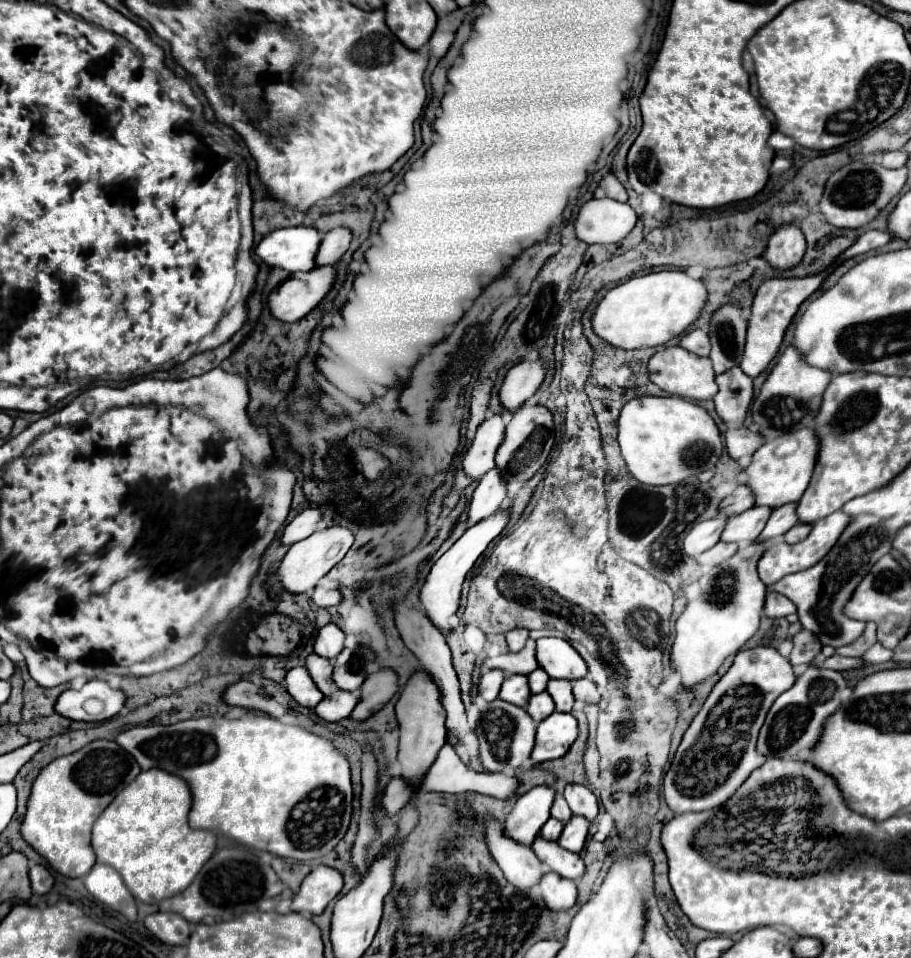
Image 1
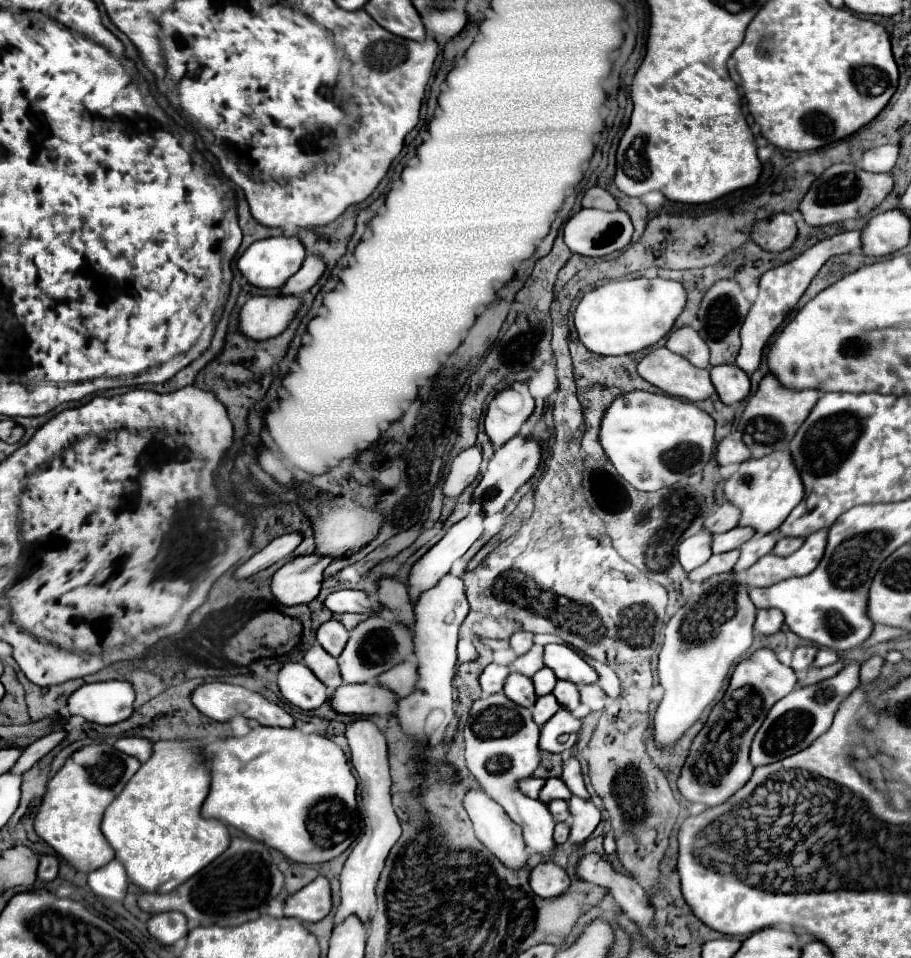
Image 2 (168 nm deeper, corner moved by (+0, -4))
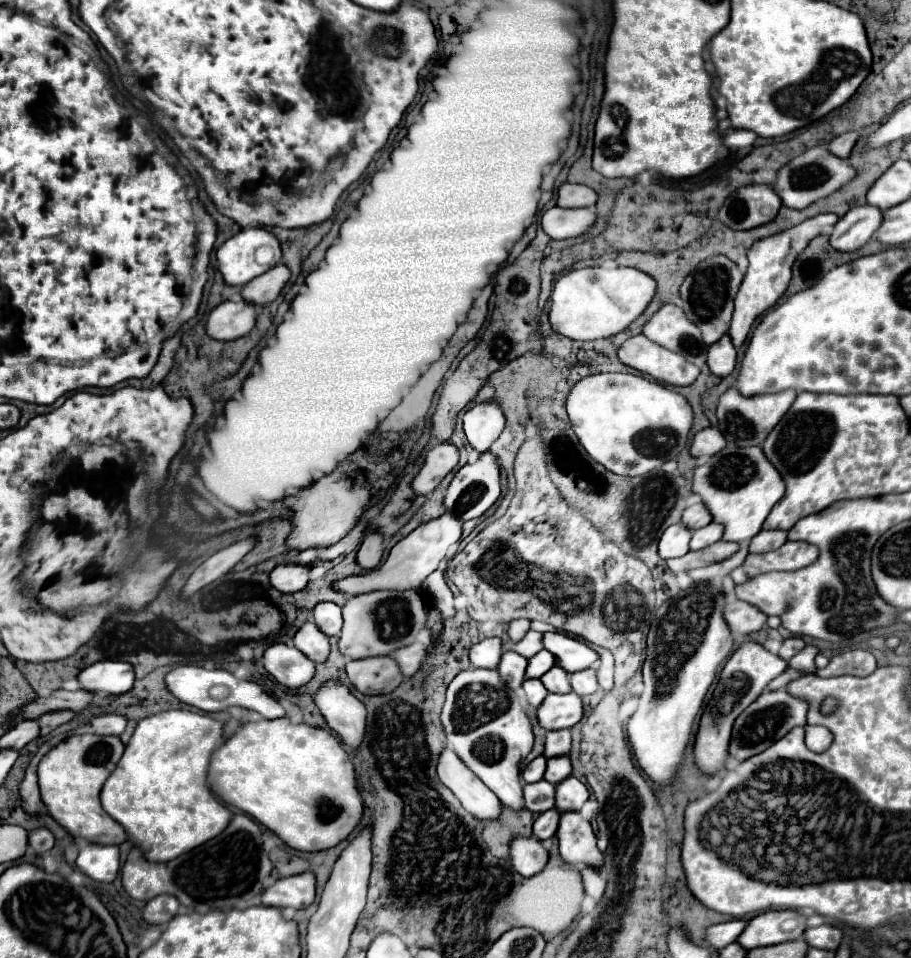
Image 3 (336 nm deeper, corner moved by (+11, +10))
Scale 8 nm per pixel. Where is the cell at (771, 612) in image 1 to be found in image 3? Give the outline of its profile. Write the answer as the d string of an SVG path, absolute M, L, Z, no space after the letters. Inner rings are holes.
M737 598L725 604L725 622L735 634L751 634L765 626L767 616L759 612L755 606L749 606Z

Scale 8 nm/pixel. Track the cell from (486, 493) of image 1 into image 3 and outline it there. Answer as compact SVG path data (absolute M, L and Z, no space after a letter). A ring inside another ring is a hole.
M445 512L443 516L421 524L419 528L415 528L409 536L405 536L401 542L397 542L389 556L387 562L381 564L381 568L371 570L365 576L349 576L343 578L339 582L335 582L335 588L349 594L349 596L357 596L357 594L365 594L365 592L373 592L373 590L407 590L407 588L419 588L421 582L433 572L437 570L439 562L445 558L447 550L451 548L451 544L455 544L461 538L461 520L455 518L451 512Z

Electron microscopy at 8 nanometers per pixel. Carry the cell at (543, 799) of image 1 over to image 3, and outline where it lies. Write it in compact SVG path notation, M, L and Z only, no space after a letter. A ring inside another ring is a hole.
M565 754L563 758L549 758L547 760L547 772L545 772L545 780L551 784L557 784L559 780L565 780L571 774L571 760L569 754Z

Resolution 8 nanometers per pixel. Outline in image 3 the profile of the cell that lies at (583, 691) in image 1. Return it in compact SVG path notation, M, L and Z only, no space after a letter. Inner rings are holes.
M587 668L587 670L571 674L571 686L573 686L573 692L577 692L579 696L587 696L587 694L597 692L599 686L597 686L597 674L595 674L595 670Z

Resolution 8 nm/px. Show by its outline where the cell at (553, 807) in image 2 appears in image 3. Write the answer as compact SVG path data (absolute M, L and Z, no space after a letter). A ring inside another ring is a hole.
M547 780L535 782L535 784L525 784L523 786L523 798L525 798L525 806L531 812L545 812L549 808L553 808L555 804L555 786L549 784Z

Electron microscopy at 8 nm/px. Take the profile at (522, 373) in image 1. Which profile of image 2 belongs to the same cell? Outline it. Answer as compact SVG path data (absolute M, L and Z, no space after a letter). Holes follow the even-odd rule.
M510 382L492 398L484 426L494 446L502 446L520 432L520 426L534 412L534 398L526 382Z

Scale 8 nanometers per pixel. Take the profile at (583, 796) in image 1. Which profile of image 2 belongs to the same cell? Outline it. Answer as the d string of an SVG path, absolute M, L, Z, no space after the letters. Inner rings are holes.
M568 756L564 760L564 772L562 772L562 780L564 784L568 786L570 794L572 796L580 796L582 800L590 800L590 794L584 786L584 780L582 780L582 772L580 772L580 764L576 760L576 756Z

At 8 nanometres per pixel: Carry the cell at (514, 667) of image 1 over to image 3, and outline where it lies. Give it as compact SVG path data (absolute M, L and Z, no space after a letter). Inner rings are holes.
M529 630L527 632L527 636L521 640L521 642L517 642L515 644L515 652L517 654L521 654L521 656L525 656L525 658L531 658L531 656L535 656L543 646L541 646L541 638L543 638L543 634L541 632L535 632L535 630Z

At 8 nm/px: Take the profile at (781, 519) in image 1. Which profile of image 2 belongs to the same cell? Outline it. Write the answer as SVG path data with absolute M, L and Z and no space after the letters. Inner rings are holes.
M774 530L774 532L768 532L764 536L756 534L752 540L748 540L746 544L742 544L740 546L740 558L738 558L736 566L734 566L734 570L742 572L742 570L750 568L758 558L762 558L768 552L772 552L774 544L778 542L778 536L780 536L780 532Z

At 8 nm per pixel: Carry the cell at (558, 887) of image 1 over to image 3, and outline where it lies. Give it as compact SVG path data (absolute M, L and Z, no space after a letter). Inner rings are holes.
M525 836L513 838L513 842L509 844L509 856L513 868L525 878L543 870L549 860L549 852L545 850L545 846L537 838Z

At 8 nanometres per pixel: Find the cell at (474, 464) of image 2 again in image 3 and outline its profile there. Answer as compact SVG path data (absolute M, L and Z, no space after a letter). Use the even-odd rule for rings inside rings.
M445 442L445 444L437 444L435 448L431 448L425 456L425 462L421 466L421 470L417 472L417 476L411 480L411 488L417 496L427 496L431 494L439 482L457 466L459 462L459 450Z

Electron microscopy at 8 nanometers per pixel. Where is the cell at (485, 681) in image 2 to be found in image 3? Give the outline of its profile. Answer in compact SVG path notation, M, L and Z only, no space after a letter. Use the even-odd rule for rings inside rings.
M485 638L471 648L471 664L479 668L497 668L501 660L501 638Z

